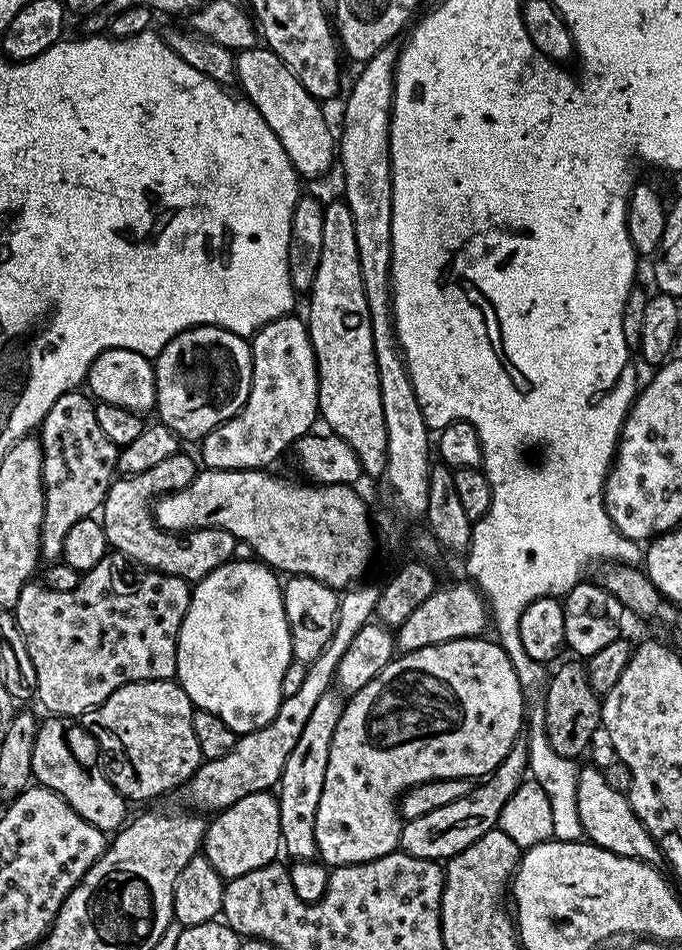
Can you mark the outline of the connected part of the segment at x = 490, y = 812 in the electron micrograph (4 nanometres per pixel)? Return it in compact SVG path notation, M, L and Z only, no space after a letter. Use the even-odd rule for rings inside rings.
M517 742L506 754L506 758L502 758L496 771L483 782L477 783L463 798L454 798L454 802L446 802L446 806L430 810L430 814L404 820L400 829L399 851L414 858L426 858L437 862L451 860L459 852L466 850L466 846L474 846L474 842L478 842L482 834L499 825L502 806L510 802L510 794L518 790L518 786L524 783L528 775L528 745Z

